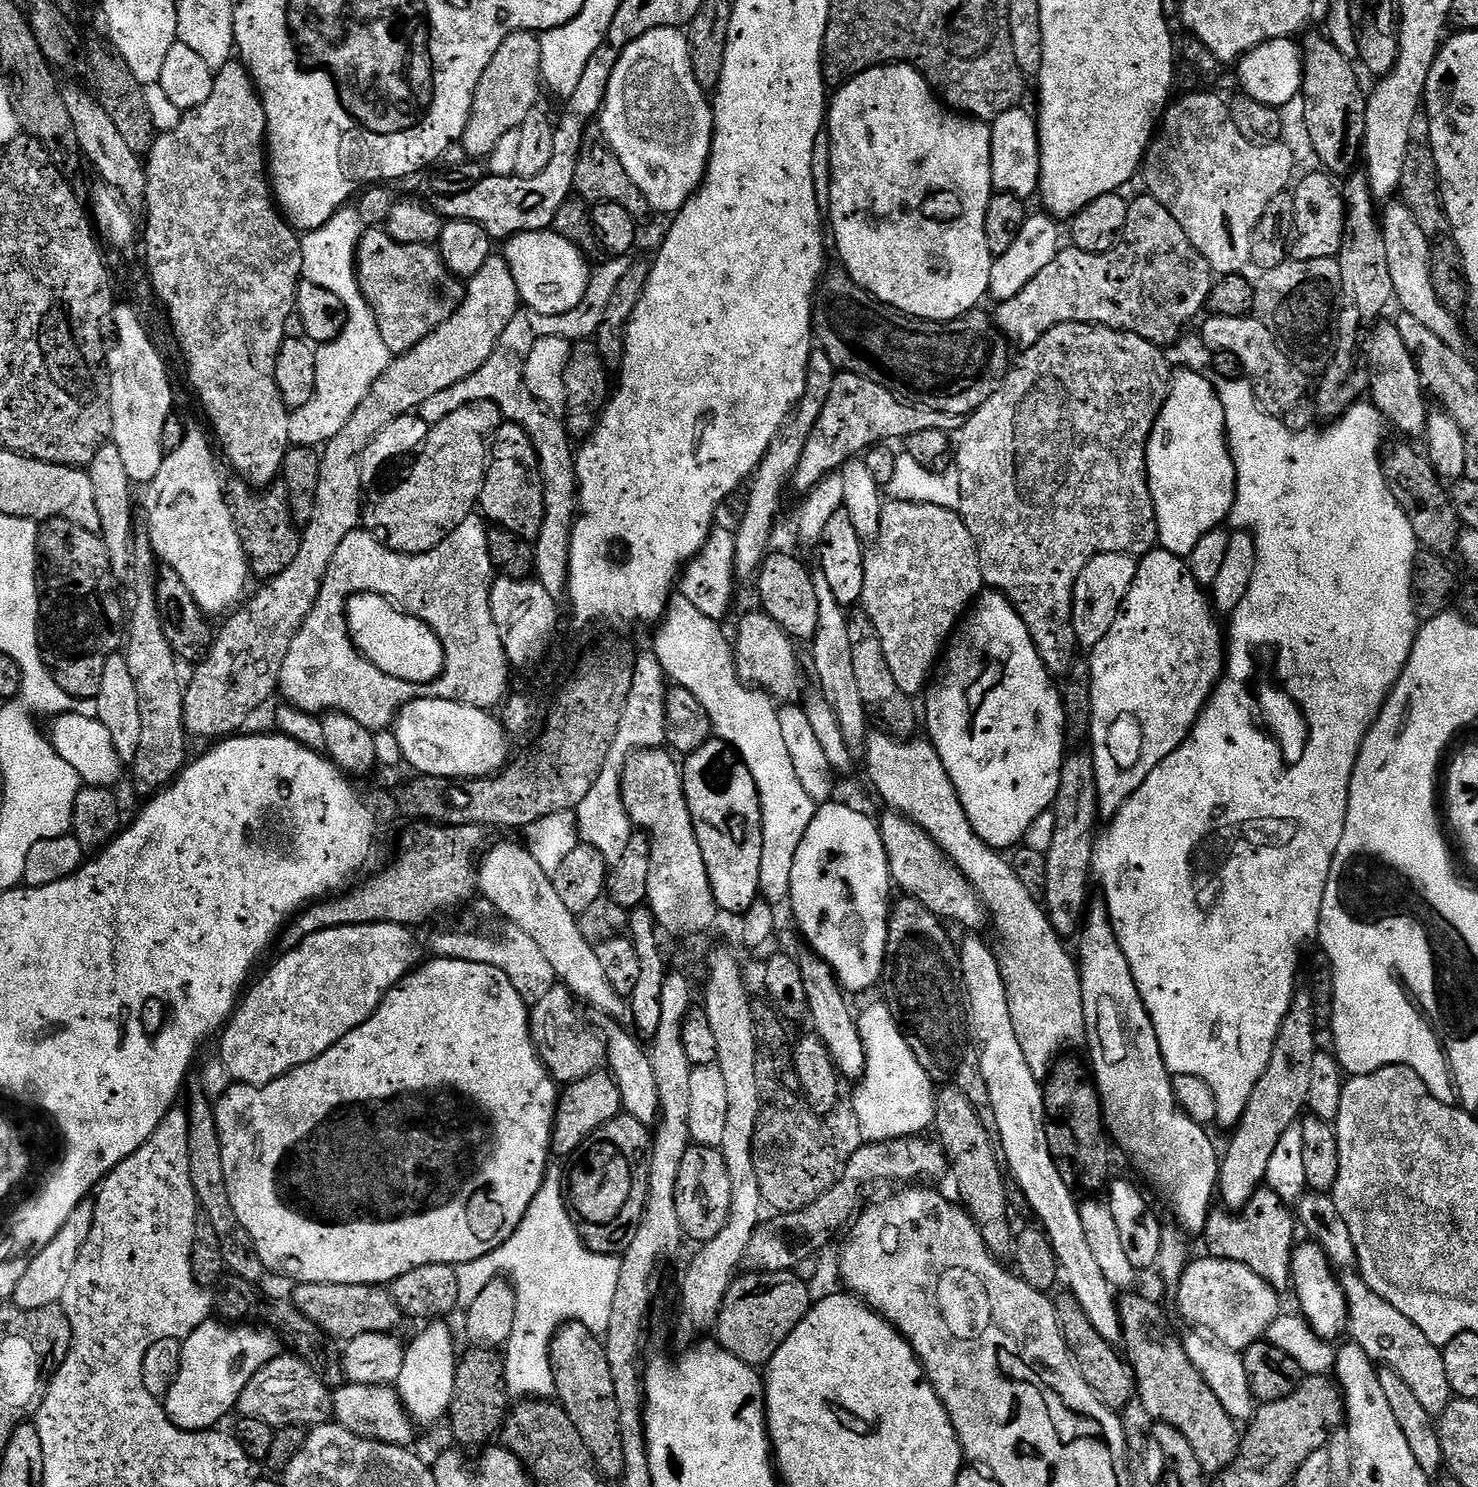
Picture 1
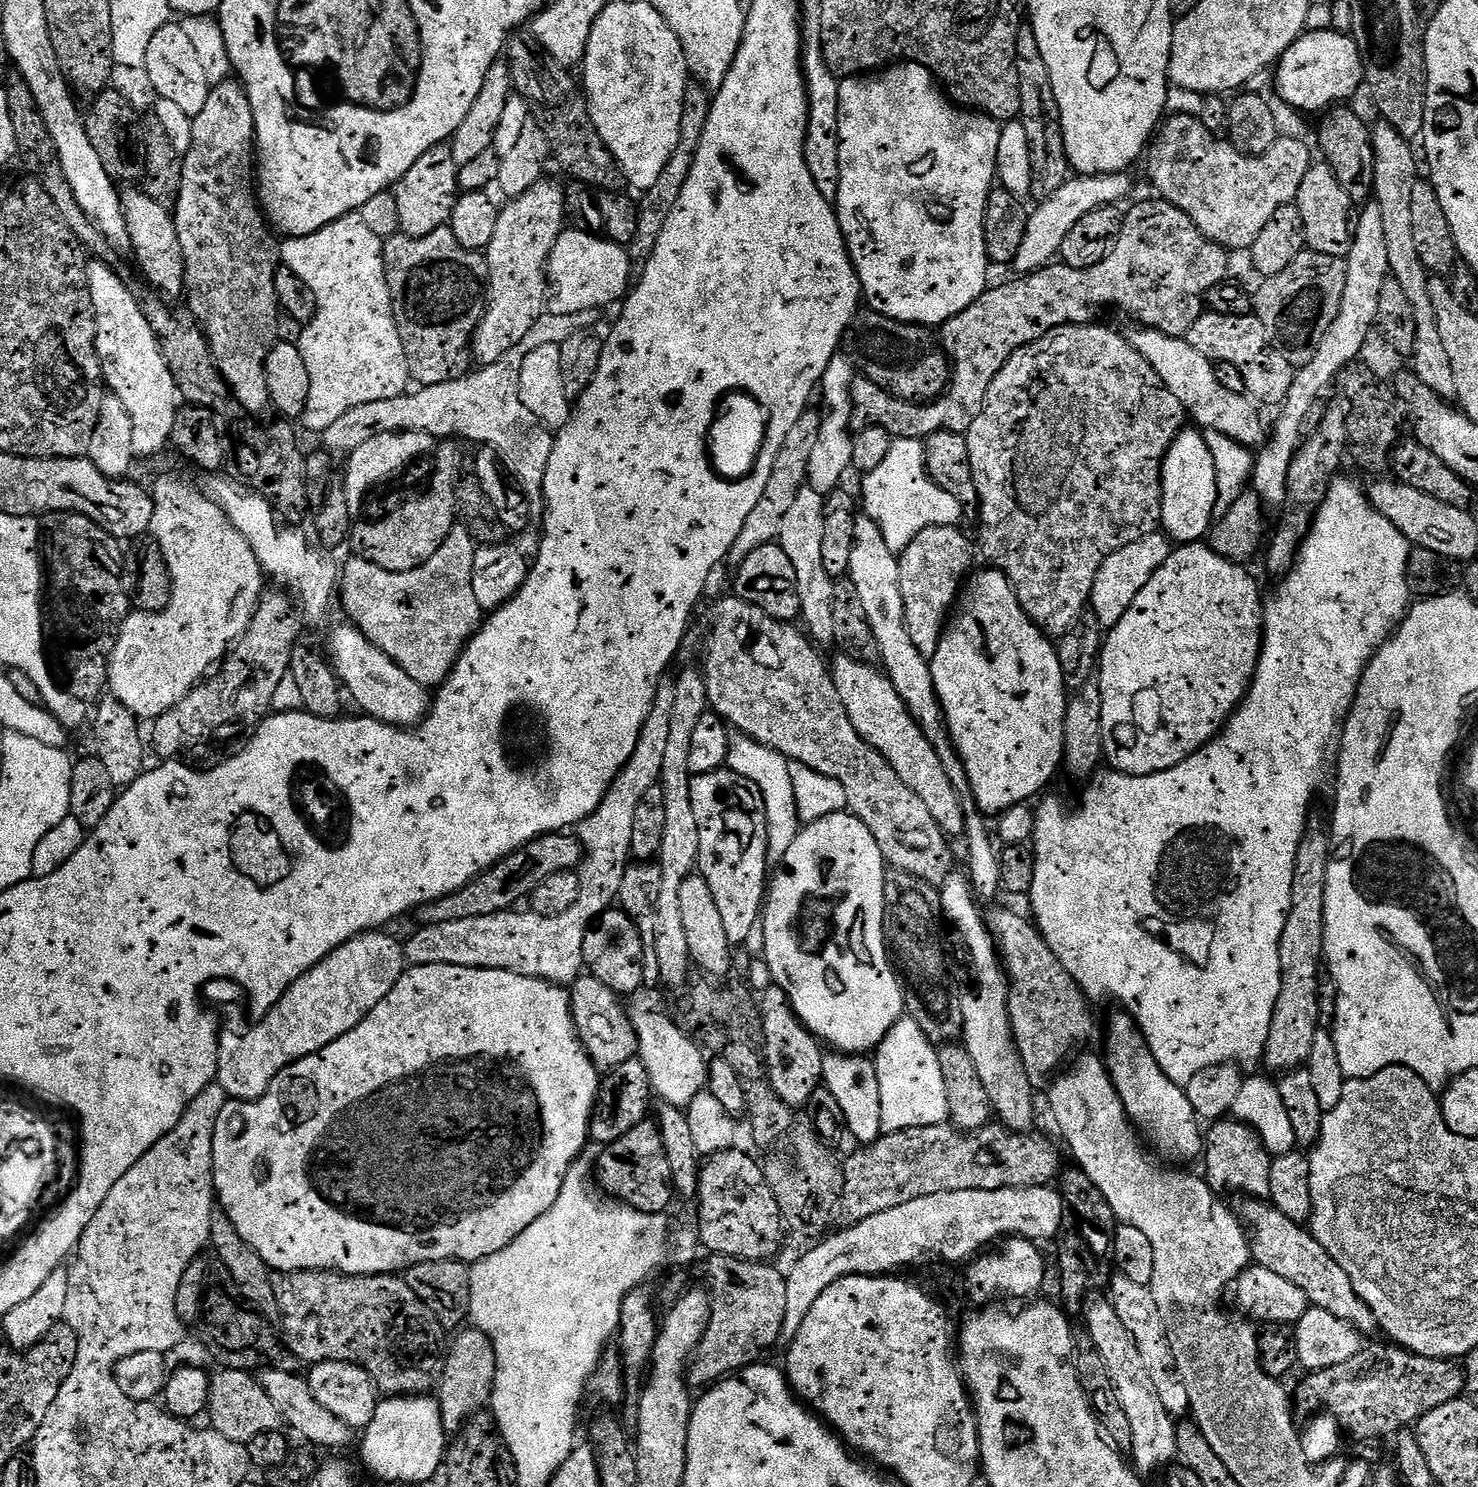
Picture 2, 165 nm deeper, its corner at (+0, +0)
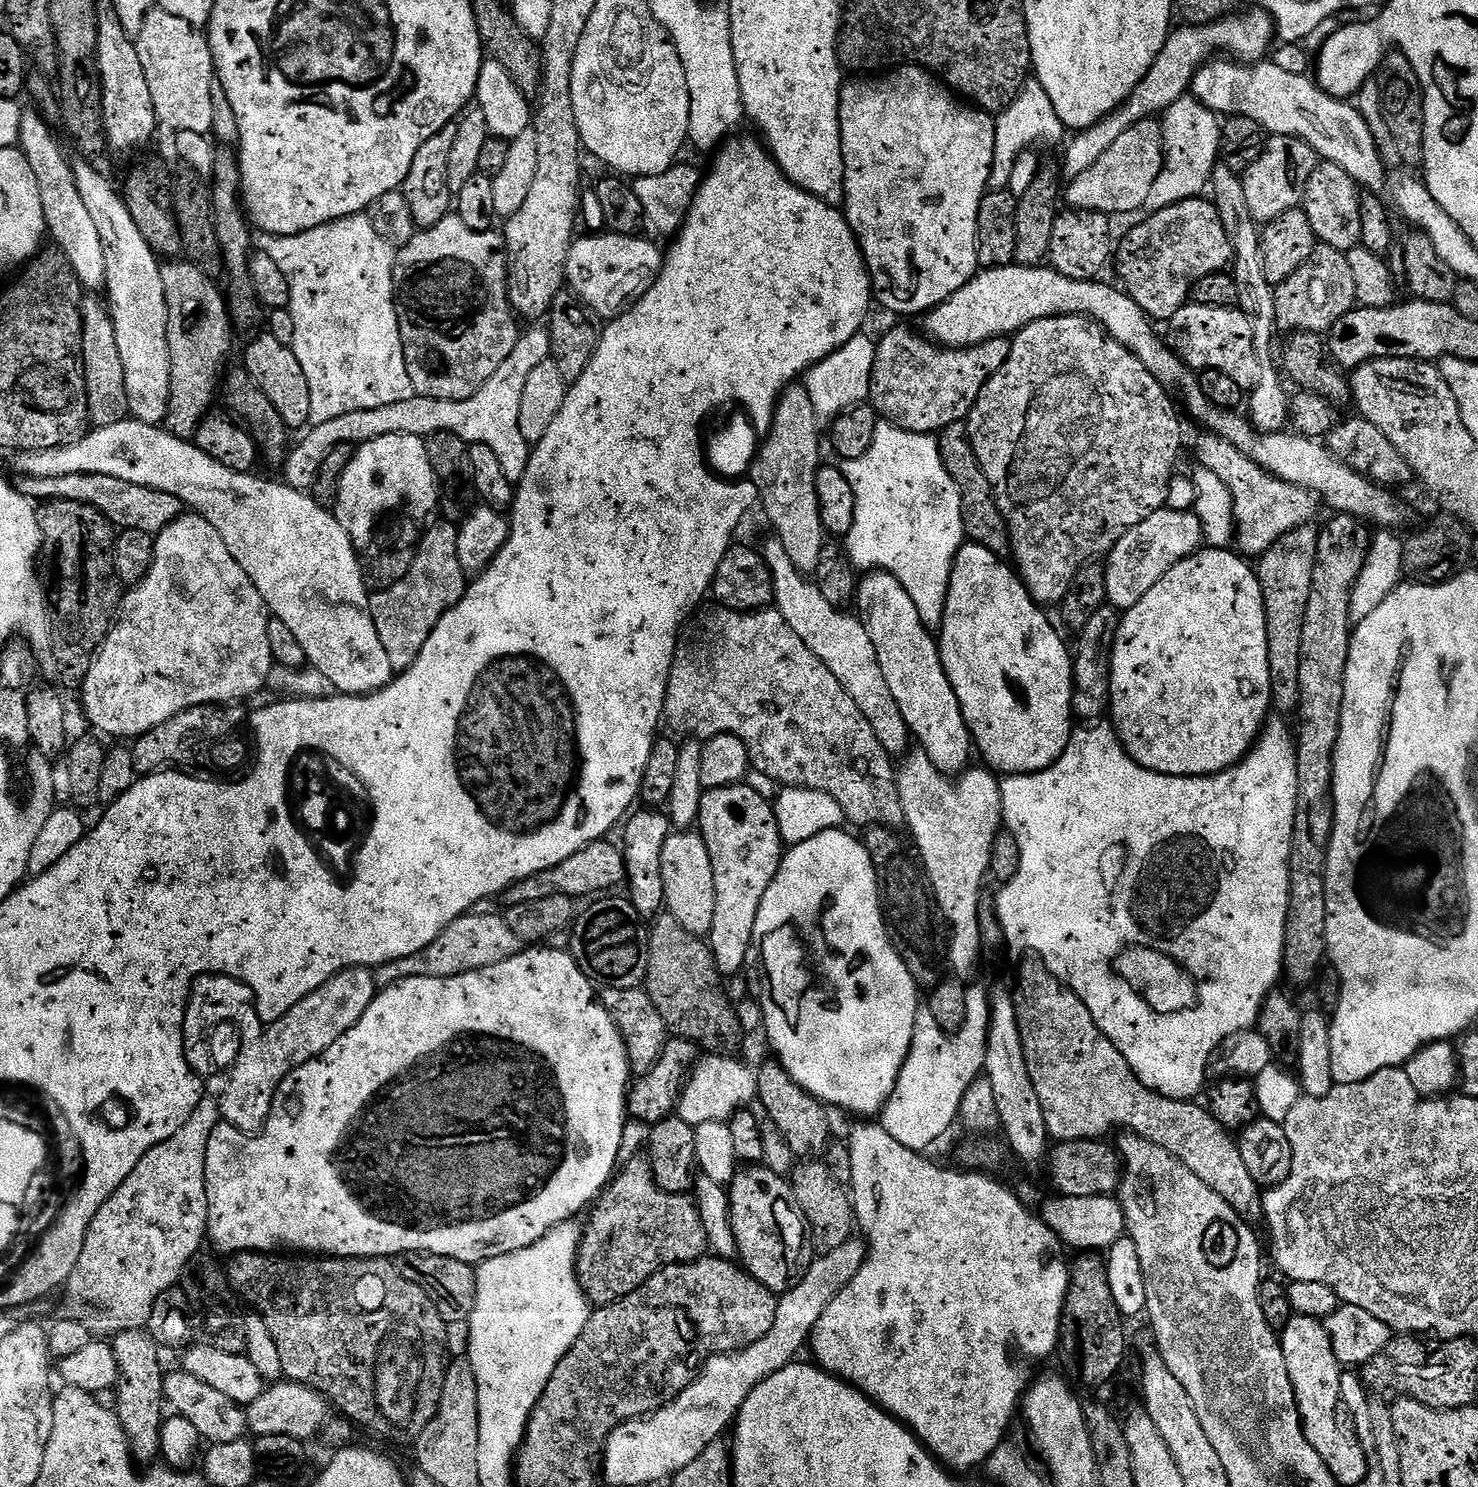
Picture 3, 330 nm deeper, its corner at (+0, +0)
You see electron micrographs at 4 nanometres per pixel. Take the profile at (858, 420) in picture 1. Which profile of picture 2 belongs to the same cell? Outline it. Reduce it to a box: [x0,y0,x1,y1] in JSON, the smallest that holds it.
[852,200,1229,440]

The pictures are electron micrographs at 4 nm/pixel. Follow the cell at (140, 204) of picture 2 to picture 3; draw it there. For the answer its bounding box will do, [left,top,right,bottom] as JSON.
[161,258,234,438]

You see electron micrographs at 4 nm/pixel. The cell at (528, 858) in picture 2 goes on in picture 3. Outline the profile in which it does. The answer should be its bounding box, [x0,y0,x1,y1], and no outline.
[502,838,626,906]

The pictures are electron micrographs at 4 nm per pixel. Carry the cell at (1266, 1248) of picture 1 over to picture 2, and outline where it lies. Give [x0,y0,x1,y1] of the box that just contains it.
[1202,1120,1274,1198]

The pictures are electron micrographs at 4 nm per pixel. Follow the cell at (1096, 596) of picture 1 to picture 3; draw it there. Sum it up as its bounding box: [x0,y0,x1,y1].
[1104,506,1204,610]

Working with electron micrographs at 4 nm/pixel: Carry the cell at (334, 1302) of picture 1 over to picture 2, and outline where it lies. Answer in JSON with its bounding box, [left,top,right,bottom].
[272,1272,446,1397]

